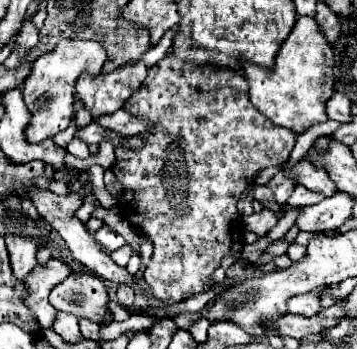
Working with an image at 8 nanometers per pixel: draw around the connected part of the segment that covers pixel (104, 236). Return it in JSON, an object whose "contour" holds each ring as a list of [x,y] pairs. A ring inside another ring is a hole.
{"contour":[[[102,226],[100,230],[96,230],[96,232],[94,232],[94,238],[96,238],[96,240],[100,242],[100,246],[106,248],[108,252],[118,250],[120,246],[126,244],[124,238],[122,238],[118,232],[114,232],[110,226]]]}

